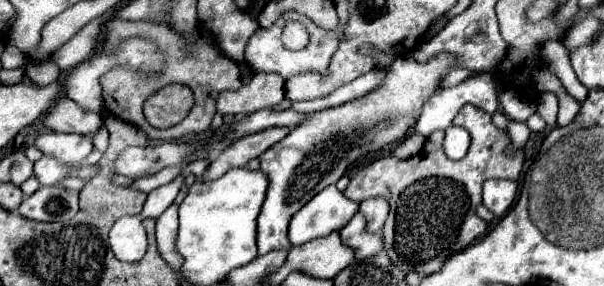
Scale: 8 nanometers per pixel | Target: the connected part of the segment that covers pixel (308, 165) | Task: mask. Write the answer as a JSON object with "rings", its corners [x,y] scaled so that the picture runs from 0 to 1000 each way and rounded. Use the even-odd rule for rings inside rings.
{"rings":[[[680,185],[661,192],[634,290],[598,346],[584,346],[561,374],[531,381],[512,402],[502,430],[485,444],[462,500],[442,521],[432,556],[432,598],[445,619],[445,661],[439,710],[425,766],[425,892],[442,892],[459,871],[478,871],[475,787],[485,745],[492,745],[522,675],[541,647],[558,640],[578,577],[594,549],[621,528],[634,528],[664,500],[694,416],[700,360],[730,311],[733,262],[757,220],[747,185],[724,185],[707,220],[694,220]]]}

